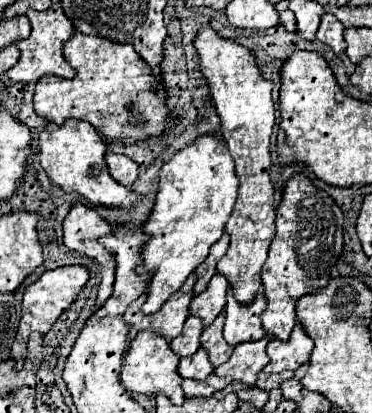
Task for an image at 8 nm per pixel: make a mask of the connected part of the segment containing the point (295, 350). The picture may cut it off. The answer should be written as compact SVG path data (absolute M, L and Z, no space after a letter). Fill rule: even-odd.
M295 324L287 342L271 340L267 344L267 356L271 360L263 368L263 372L277 374L283 370L297 370L301 364L309 360L311 352L313 352L313 340L305 334L305 330L299 324Z

